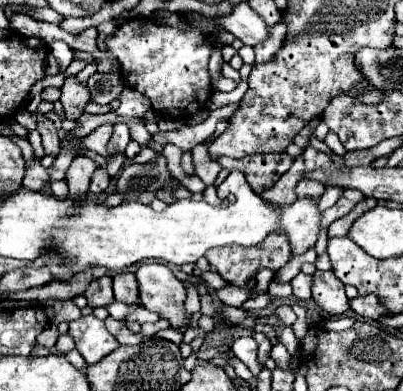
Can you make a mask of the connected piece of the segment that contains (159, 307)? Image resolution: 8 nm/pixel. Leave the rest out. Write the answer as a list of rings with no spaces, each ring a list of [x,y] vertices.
[[[143,263],[135,275],[143,307],[169,321],[173,329],[191,325],[191,313],[185,311],[187,291],[165,263]]]

